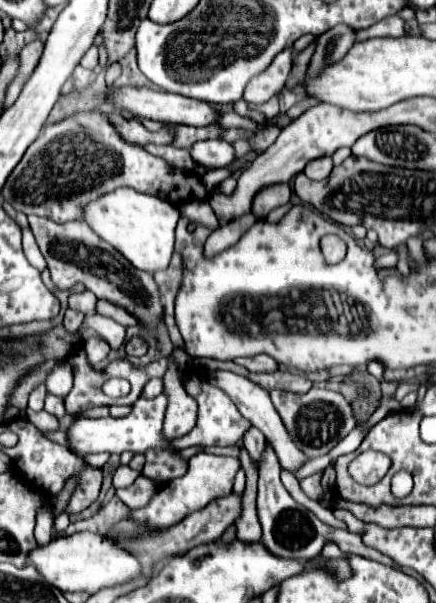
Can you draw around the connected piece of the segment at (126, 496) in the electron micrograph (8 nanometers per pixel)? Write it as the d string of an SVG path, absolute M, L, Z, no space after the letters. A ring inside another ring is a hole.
M138 476L134 480L134 484L126 486L126 488L118 488L116 496L130 508L140 508L144 504L148 504L148 498L154 494L154 490L158 490L158 482L152 482L150 478L142 478Z

